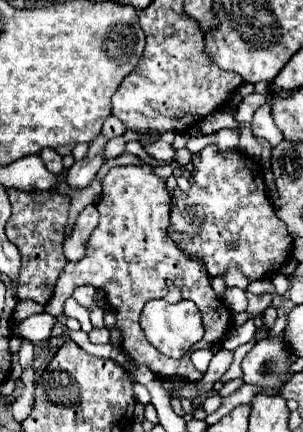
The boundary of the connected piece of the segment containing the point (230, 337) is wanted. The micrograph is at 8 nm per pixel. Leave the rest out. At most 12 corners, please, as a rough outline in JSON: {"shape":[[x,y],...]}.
{"shape":[[247,320],[231,328],[221,346],[235,350],[255,336],[255,324]]}

